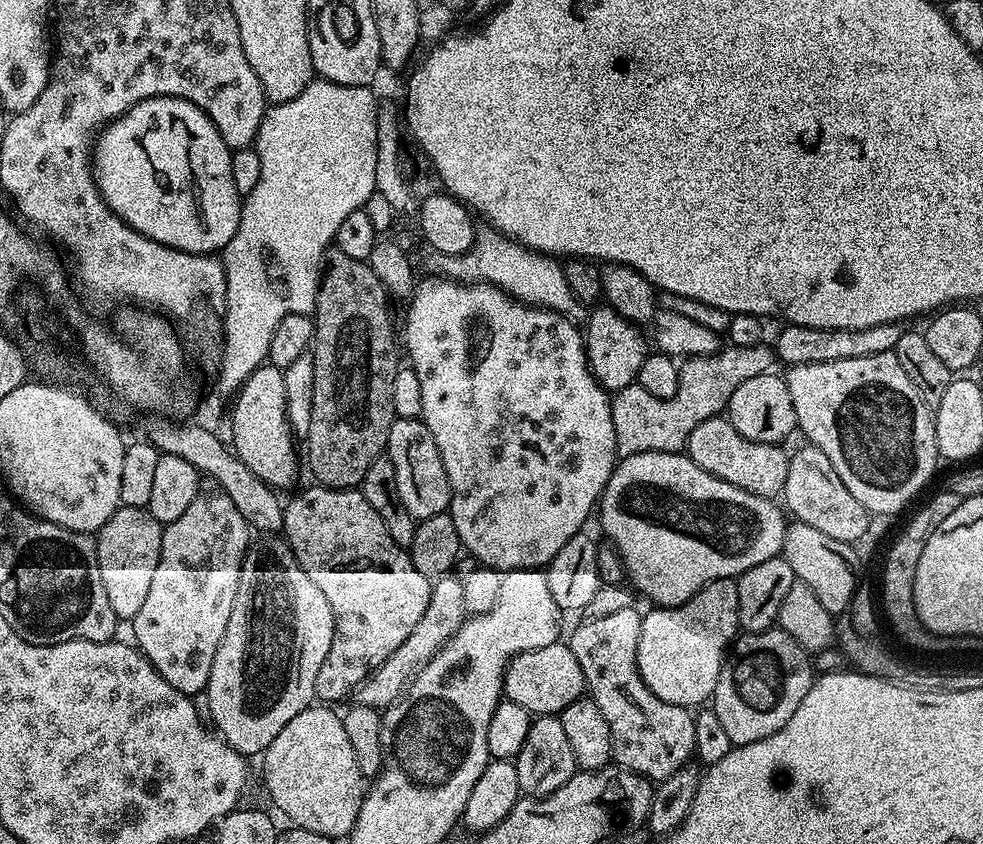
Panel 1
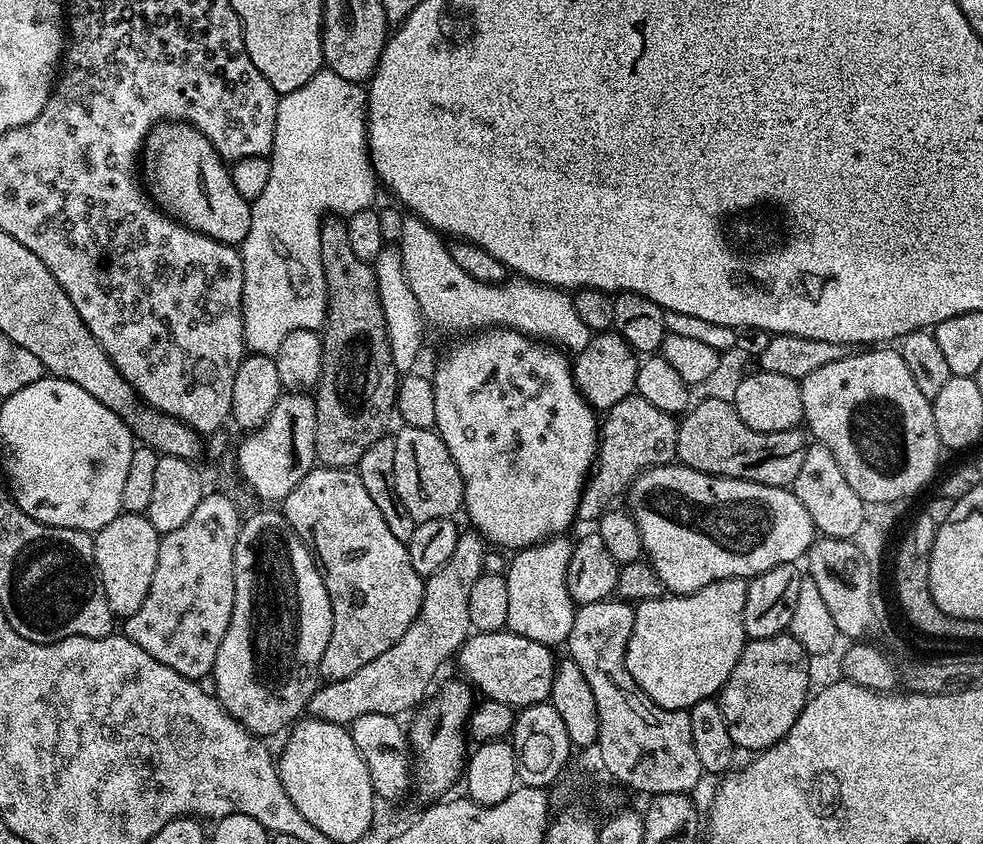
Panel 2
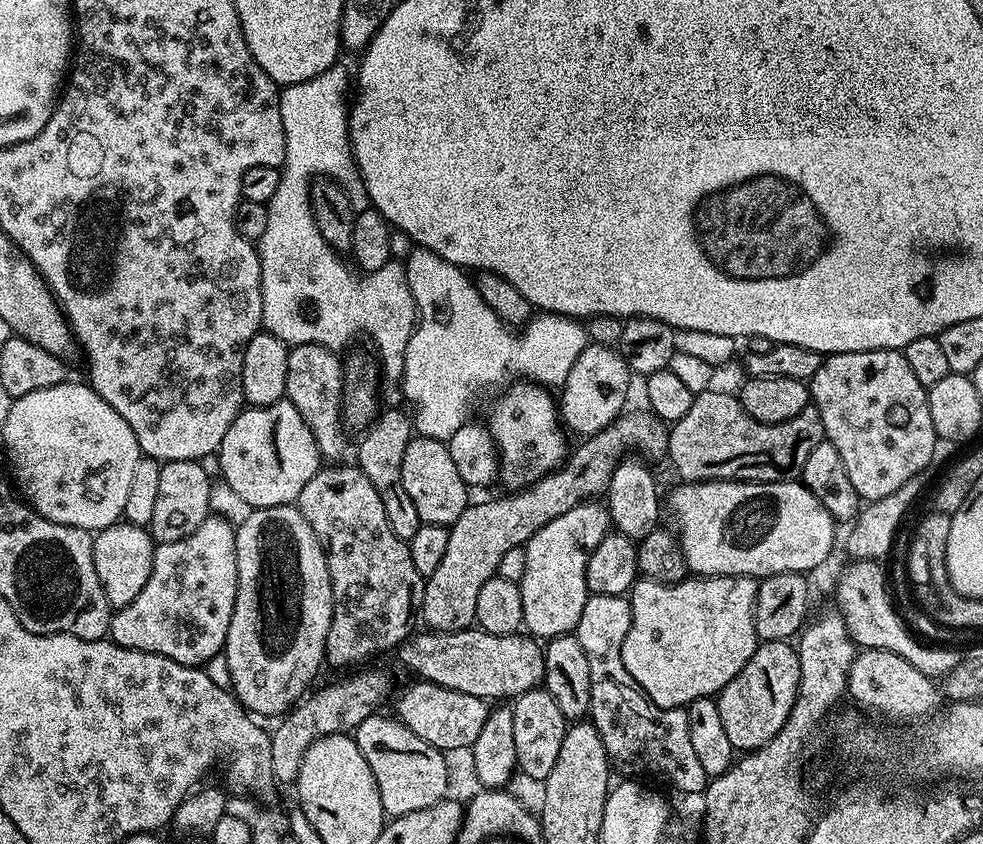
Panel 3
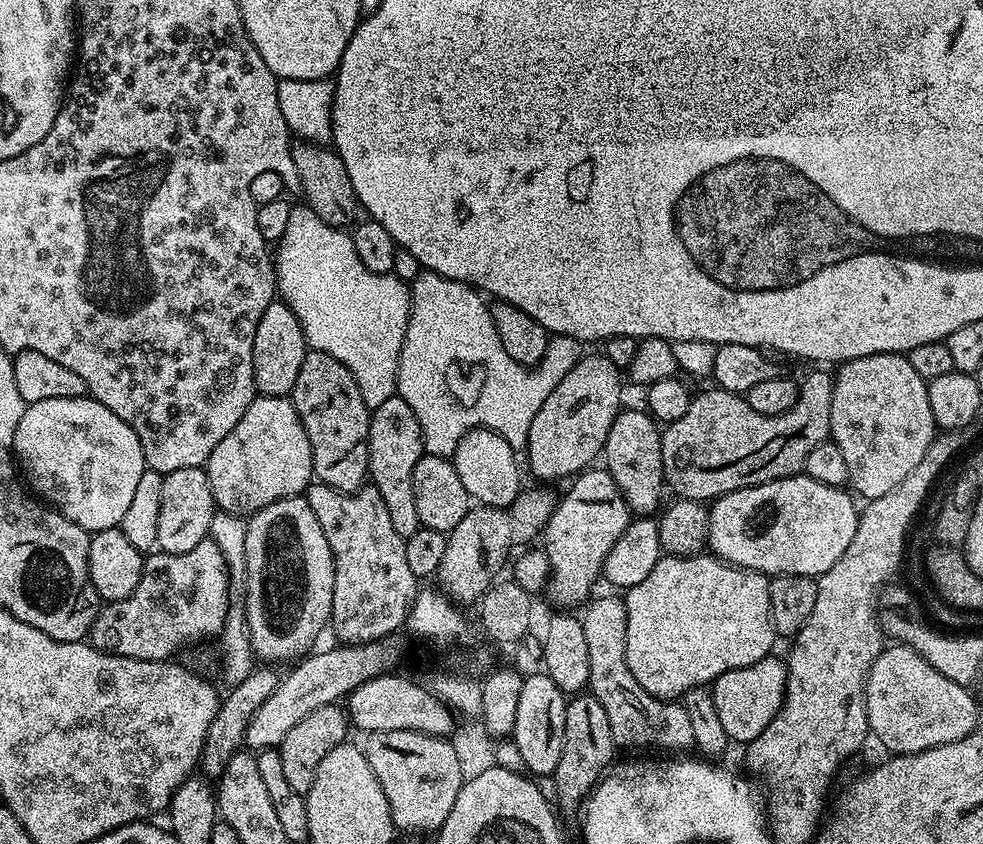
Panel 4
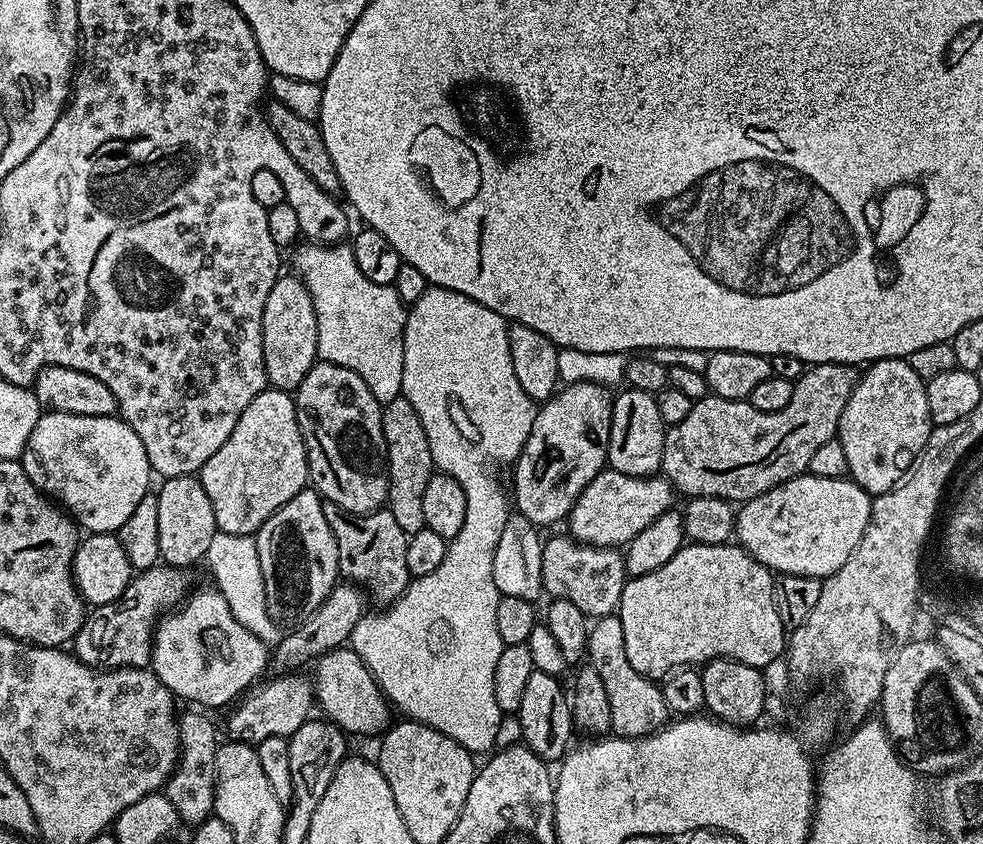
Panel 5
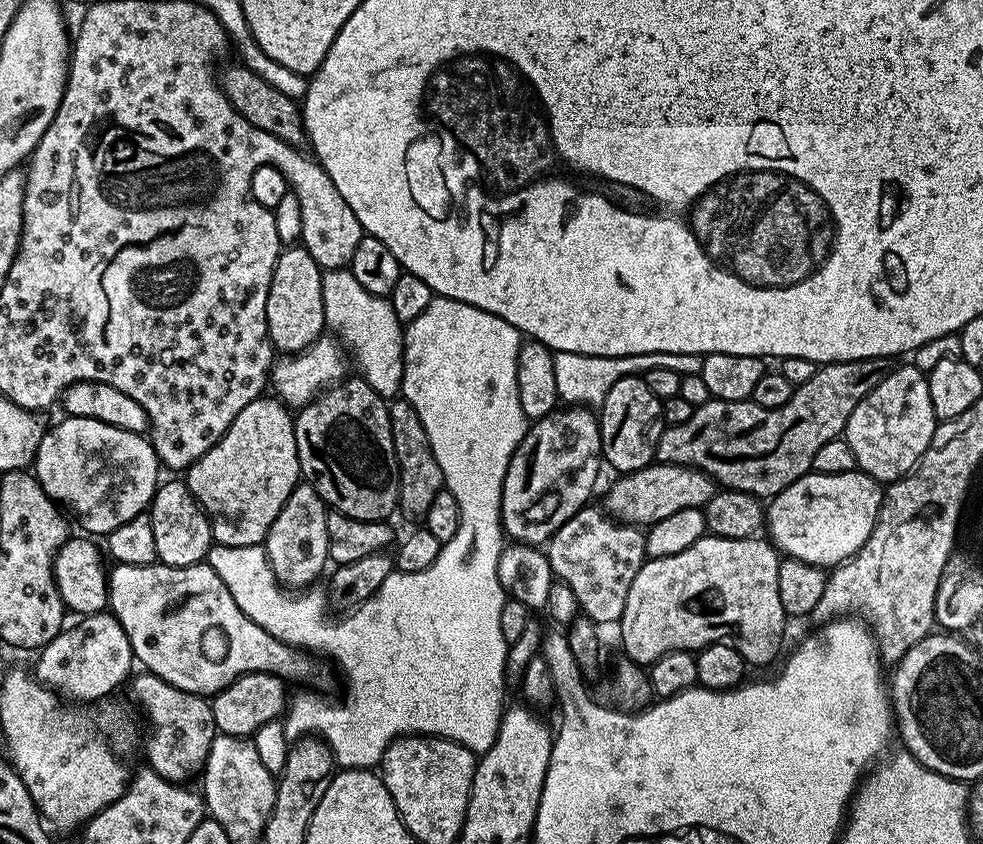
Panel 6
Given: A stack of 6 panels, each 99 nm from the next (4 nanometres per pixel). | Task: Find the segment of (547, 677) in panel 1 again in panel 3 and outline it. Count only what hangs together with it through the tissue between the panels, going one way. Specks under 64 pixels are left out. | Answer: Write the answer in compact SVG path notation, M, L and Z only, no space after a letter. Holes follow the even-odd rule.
M473 626L470 628L463 628L460 632L433 632L431 630L423 630L417 634L409 635L408 639L400 645L398 649L398 655L400 655L400 660L413 672L413 677L423 678L429 680L431 684L437 684L438 686L446 686L450 690L462 690L462 694L474 694L478 698L487 700L489 702L504 702L504 700L509 696L509 698L515 698L526 694L531 688L541 687L542 681L544 679L544 648L542 647L541 641L539 639L533 638L528 634L517 634L515 636L499 636L498 634L490 634L489 632L482 631L479 626Z

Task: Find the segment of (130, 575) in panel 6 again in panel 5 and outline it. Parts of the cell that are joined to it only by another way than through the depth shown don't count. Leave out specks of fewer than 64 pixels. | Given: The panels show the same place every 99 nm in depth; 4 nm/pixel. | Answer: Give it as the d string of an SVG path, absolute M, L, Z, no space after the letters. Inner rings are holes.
M214 586L193 591L175 610L167 613L156 625L152 637L151 671L172 691L173 697L181 701L193 700L193 705L204 710L231 705L233 701L244 695L260 678L258 677L270 664L270 648L265 641L259 640L255 632L246 630L234 614L230 614L230 606L226 606L226 598ZM345 646L323 653L315 657L311 668L310 679L314 689L315 703L324 711L321 713L327 719L338 725L341 732L375 737L389 727L390 705L384 698L384 692L370 674L370 670L364 665L362 658L358 658L353 648Z

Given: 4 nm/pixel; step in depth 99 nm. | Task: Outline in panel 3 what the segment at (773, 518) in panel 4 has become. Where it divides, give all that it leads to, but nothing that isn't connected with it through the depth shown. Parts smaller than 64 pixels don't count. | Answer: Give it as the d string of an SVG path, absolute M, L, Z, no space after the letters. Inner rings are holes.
M799 479L783 480L782 482L774 482L773 484L753 484L751 482L741 482L738 480L707 480L706 482L677 483L677 488L666 496L666 508L672 511L672 516L676 519L675 533L681 542L681 548L684 554L684 560L688 564L688 572L696 576L754 576L763 578L765 576L773 576L774 574L782 574L783 572L803 572L811 573L811 568L816 568L828 555L832 552L832 543L836 540L837 521L832 519L832 515L826 510L826 506L822 502L818 502L818 498L814 498L814 494L810 494L810 490Z

